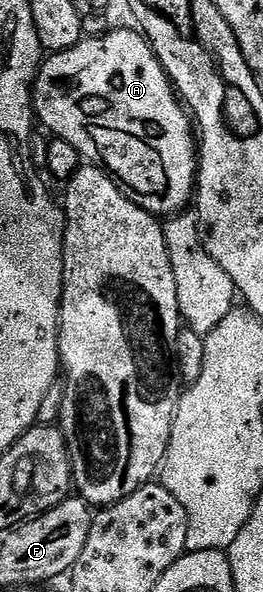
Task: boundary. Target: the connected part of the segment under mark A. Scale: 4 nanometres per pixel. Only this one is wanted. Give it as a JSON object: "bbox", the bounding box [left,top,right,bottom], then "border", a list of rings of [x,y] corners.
{"bbox":[32,29,200,216],"border":[[[137,29],[114,30],[111,34],[100,35],[99,38],[86,36],[72,48],[62,50],[58,54],[50,54],[43,61],[38,71],[32,93],[34,95],[34,113],[37,121],[41,125],[43,122],[51,130],[49,133],[53,137],[68,140],[68,144],[72,144],[72,148],[76,148],[78,155],[89,165],[98,166],[104,173],[110,175],[110,179],[120,188],[120,192],[124,192],[124,196],[128,196],[128,200],[132,200],[132,204],[144,208],[144,212],[155,216],[173,216],[183,208],[189,207],[186,206],[189,202],[191,205],[198,184],[198,156],[200,153],[199,147],[196,145],[195,135],[192,133],[192,118],[182,99],[178,97],[173,82],[166,74],[166,69],[159,64],[158,58],[154,54],[154,49],[150,47],[149,42]]]}

